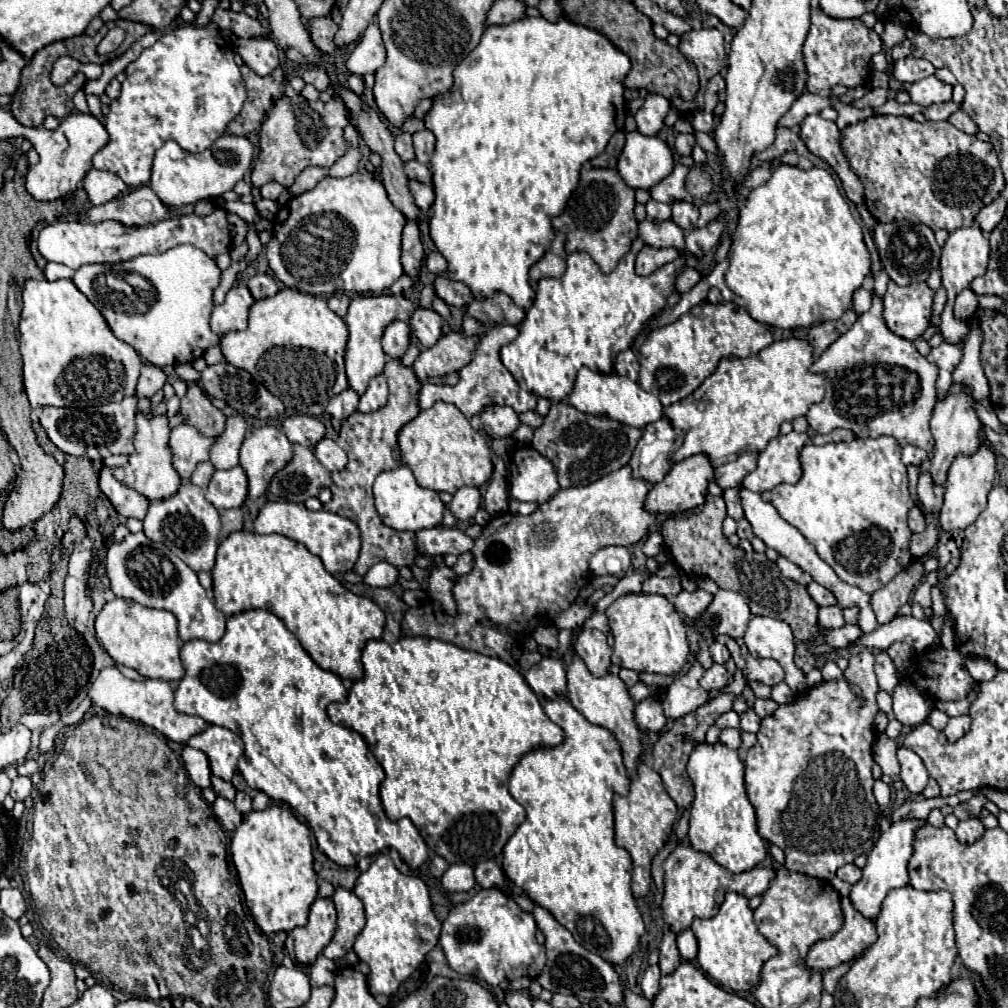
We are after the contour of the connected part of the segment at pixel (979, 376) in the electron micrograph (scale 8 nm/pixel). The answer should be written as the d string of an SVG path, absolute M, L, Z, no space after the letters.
M974 322L968 332L968 340L964 344L964 358L952 374L954 382L966 384L978 402L990 396L990 386L980 366L980 346L982 346L982 332L978 328L978 322Z

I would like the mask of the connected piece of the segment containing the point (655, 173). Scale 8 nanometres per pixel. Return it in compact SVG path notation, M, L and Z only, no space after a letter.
M626 134L626 146L618 158L618 172L630 188L650 190L674 168L672 150L656 136Z

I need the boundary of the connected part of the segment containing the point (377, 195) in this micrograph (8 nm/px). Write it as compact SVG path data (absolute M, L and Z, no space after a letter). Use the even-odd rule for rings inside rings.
M354 172L346 178L322 178L312 190L292 196L276 214L272 240L268 242L268 264L276 278L288 288L298 288L308 294L332 294L336 290L344 292L384 292L388 290L402 274L400 264L400 236L406 218L396 210L386 194L386 188L374 174ZM338 214L340 226L322 226L322 216Z

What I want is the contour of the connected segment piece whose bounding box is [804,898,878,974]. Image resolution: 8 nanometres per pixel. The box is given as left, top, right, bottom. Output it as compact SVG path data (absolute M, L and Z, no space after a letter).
M842 898L842 910L846 918L842 930L832 934L830 938L818 940L804 958L806 966L818 970L820 974L840 966L842 962L852 962L878 938L874 922L856 912L850 906L848 898Z

